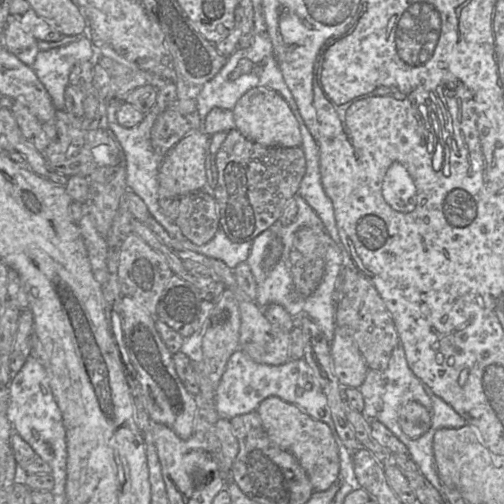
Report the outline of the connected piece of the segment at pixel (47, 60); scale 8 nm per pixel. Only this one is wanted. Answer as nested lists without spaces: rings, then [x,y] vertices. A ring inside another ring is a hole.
[[[87,35],[68,45],[39,51],[32,69],[49,93],[57,110],[65,110],[64,93],[70,84],[72,68],[83,61],[95,63],[95,57],[96,49]]]

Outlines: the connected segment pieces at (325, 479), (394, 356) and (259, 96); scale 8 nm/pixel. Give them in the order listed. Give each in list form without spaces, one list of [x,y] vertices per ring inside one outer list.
[[[278,397],[264,399],[255,412],[259,414],[270,440],[290,452],[305,470],[314,492],[328,490],[337,480],[340,469],[338,443],[330,427]]]
[[[398,345],[392,352],[389,364],[385,370],[369,369],[366,378],[359,387],[364,399],[362,414],[369,420],[377,420],[385,425],[396,437],[403,439],[415,439],[408,437],[401,429],[398,422],[399,410],[408,402],[415,401],[431,411],[432,402],[424,390],[423,383],[409,368],[405,351]]]
[[[257,87],[246,92],[232,110],[236,129],[265,147],[301,147],[299,124],[284,98],[274,90]]]

